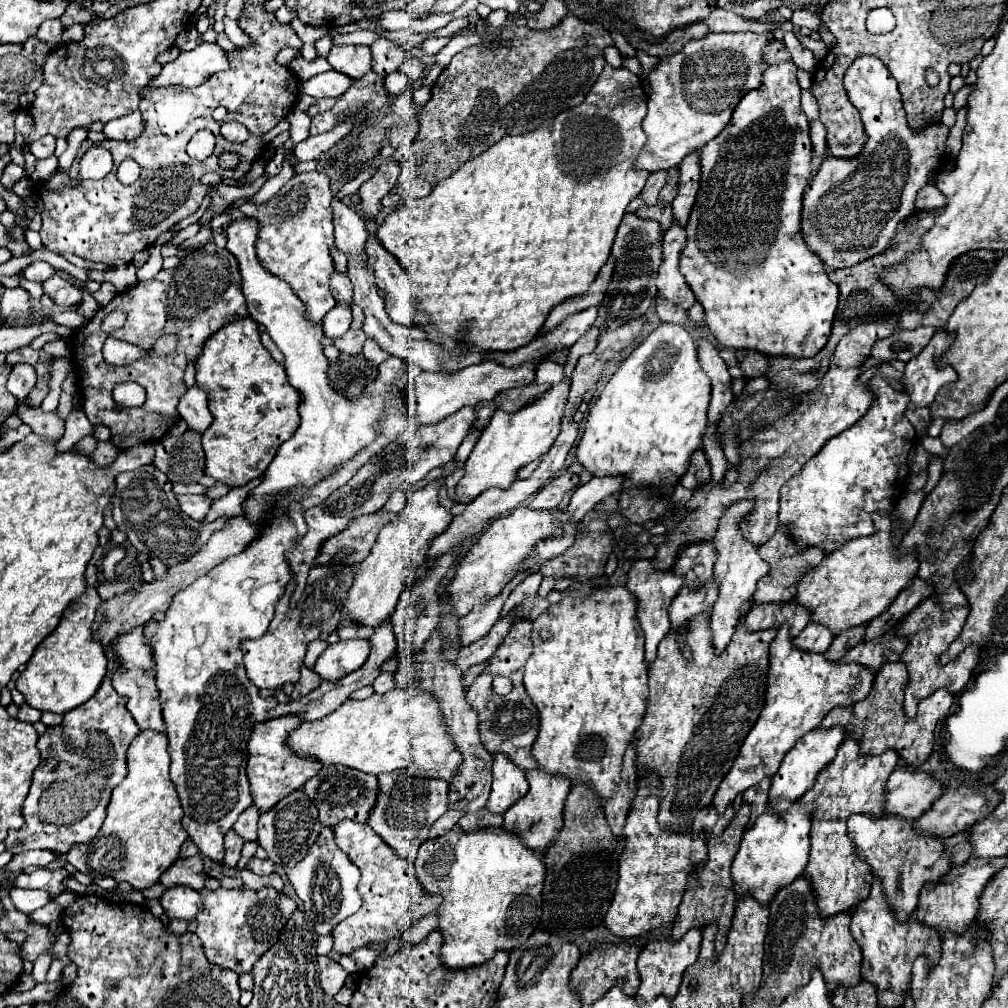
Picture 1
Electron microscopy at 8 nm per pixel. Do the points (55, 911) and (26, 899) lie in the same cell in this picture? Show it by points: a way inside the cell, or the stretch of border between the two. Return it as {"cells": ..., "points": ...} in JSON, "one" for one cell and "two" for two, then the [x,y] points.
{"cells":"two","points":[[29,915],[35,910],[43,908],[45,905],[49,904],[50,902],[53,902],[54,900]]}

